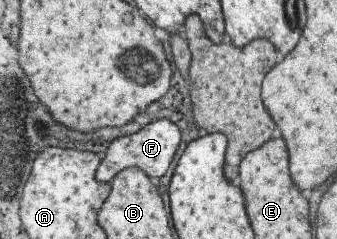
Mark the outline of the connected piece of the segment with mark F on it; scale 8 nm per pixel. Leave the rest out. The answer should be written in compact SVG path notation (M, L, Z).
M168 119L151 121L145 127L140 127L137 133L124 135L111 141L104 156L100 159L94 178L98 182L107 183L123 169L134 167L146 173L147 177L156 182L167 171L180 141L180 131L174 123L171 123Z

